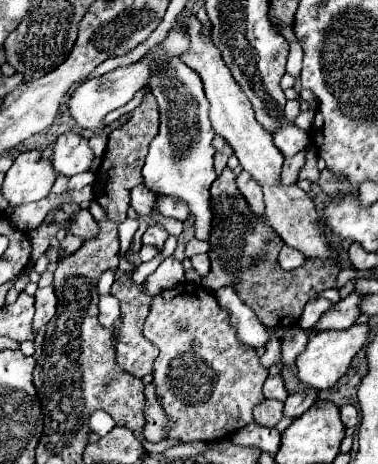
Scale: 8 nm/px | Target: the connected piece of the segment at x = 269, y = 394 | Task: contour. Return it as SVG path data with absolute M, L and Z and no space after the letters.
M281 374L269 376L269 378L265 380L263 394L265 394L265 398L275 398L275 400L285 402L285 398L287 398L289 394L287 394L287 388L283 386L283 376L281 376Z

